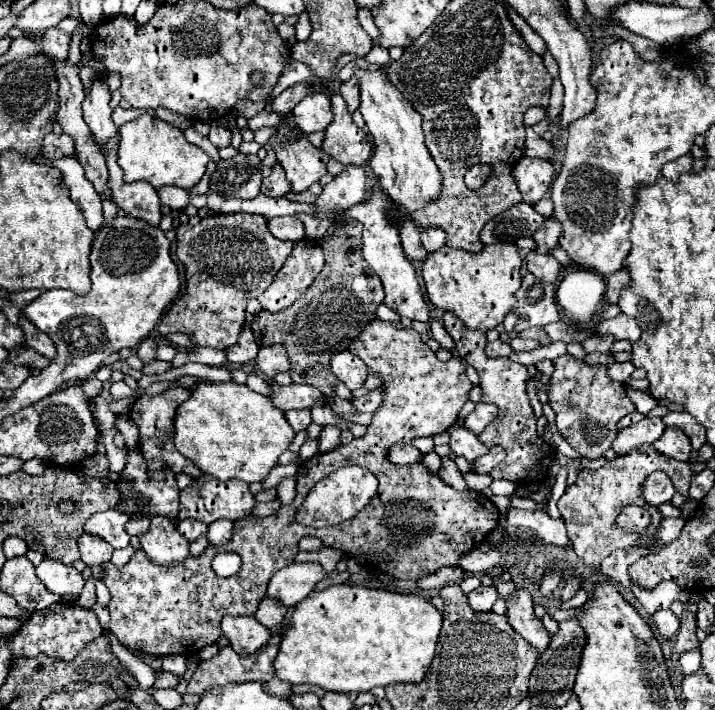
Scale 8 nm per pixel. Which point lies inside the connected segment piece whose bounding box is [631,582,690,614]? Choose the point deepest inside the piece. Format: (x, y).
(661, 597)

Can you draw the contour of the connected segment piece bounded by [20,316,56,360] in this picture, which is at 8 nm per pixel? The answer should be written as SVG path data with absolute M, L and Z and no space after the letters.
M20 316L20 328L24 330L24 336L26 336L30 348L34 348L36 352L40 352L42 356L48 356L48 360L54 360L56 348L54 348L52 340L44 332L40 332L36 326L32 326L30 320L26 320L24 316Z

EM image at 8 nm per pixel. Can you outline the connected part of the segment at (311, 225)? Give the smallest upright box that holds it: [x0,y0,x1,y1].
[296,214,332,240]

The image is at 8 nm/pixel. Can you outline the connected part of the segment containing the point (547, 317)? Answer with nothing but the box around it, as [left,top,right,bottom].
[516,274,560,328]

